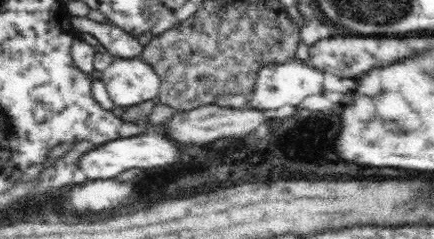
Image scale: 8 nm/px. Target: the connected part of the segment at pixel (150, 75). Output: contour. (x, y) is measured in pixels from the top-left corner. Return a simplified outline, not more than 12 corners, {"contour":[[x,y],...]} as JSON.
{"contour":[[115,57],[102,81],[116,107],[158,96],[161,78],[143,60]]}

